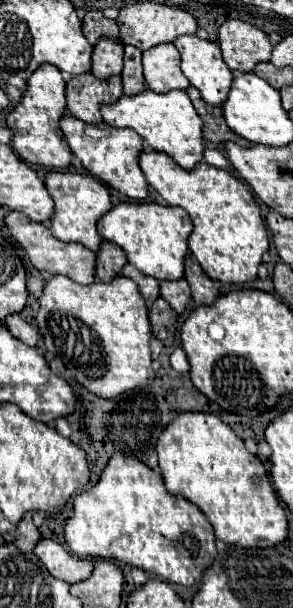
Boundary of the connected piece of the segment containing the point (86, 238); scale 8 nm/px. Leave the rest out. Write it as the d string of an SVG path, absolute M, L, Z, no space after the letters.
M48 171L44 177L44 185L54 199L54 215L50 219L50 231L60 241L82 243L88 249L96 249L100 245L100 235L96 231L96 221L112 207L108 189L90 175L70 173L70 171Z

